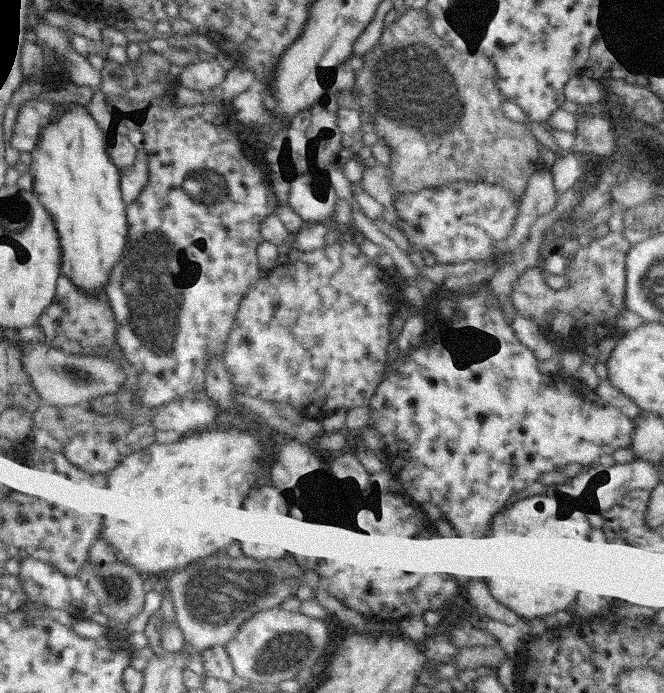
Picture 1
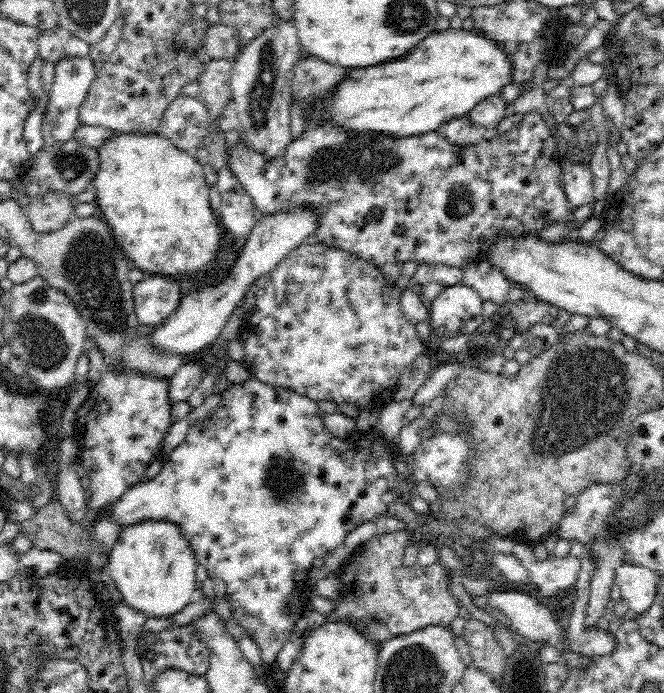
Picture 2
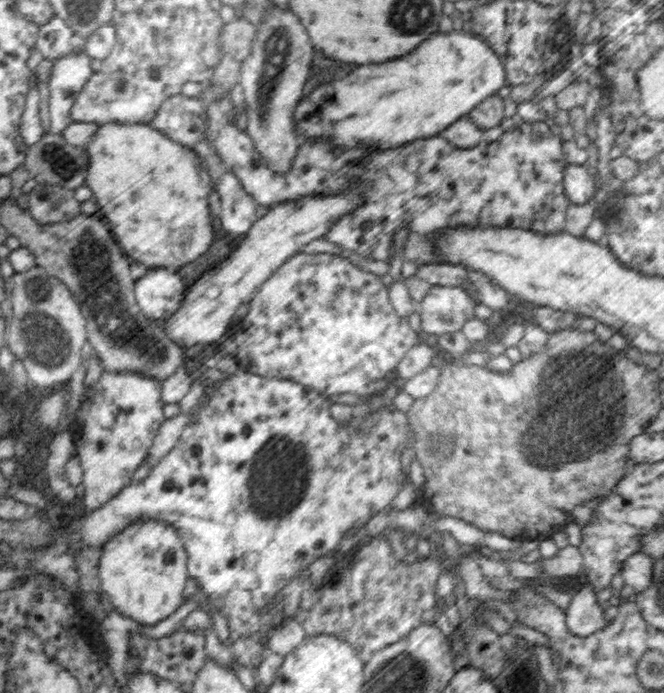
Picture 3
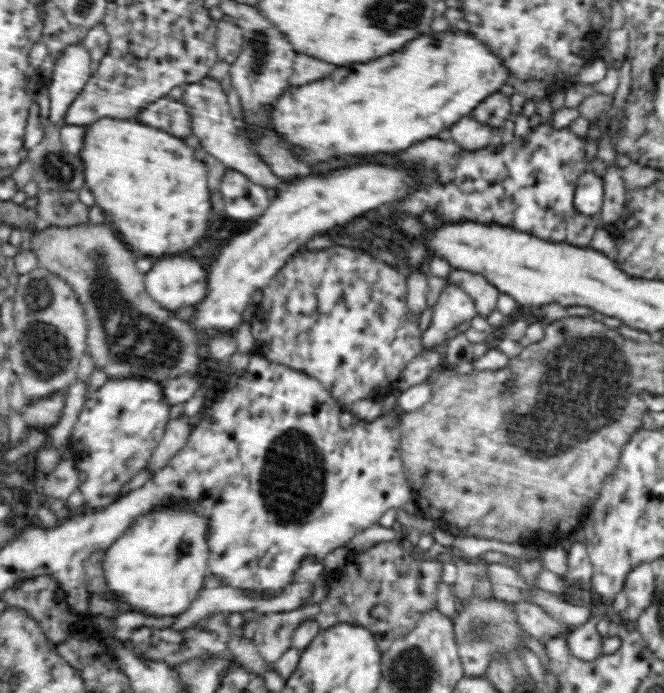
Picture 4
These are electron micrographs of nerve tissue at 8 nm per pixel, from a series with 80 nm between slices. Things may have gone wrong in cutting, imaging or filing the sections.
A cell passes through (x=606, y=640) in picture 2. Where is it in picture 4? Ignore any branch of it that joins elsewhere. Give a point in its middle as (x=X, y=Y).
(x=585, y=643)

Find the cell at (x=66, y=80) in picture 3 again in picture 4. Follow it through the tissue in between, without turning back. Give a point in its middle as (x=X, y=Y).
(x=71, y=72)

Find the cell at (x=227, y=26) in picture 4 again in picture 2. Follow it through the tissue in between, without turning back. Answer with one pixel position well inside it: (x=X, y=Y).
(x=222, y=42)

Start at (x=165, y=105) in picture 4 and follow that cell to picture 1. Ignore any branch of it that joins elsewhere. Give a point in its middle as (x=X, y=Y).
(x=95, y=453)

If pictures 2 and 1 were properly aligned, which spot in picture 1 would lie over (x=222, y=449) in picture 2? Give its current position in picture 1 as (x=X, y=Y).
(x=425, y=447)

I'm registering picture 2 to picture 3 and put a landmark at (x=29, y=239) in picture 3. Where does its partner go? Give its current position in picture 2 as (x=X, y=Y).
(x=30, y=249)

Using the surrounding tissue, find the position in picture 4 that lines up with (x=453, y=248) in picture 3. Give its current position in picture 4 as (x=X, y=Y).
(x=470, y=250)

